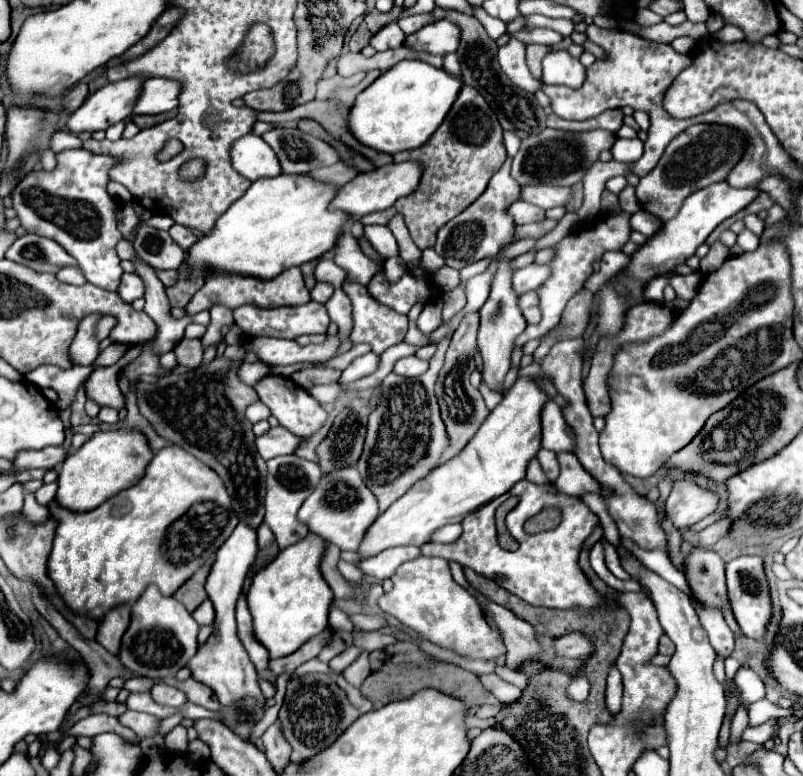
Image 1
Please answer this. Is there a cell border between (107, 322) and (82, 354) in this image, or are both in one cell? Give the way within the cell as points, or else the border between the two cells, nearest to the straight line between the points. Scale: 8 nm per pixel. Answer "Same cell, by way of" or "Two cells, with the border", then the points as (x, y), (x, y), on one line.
Two cells, with the border (100, 342), (95, 336), (95, 331), (98, 321), (104, 315)

